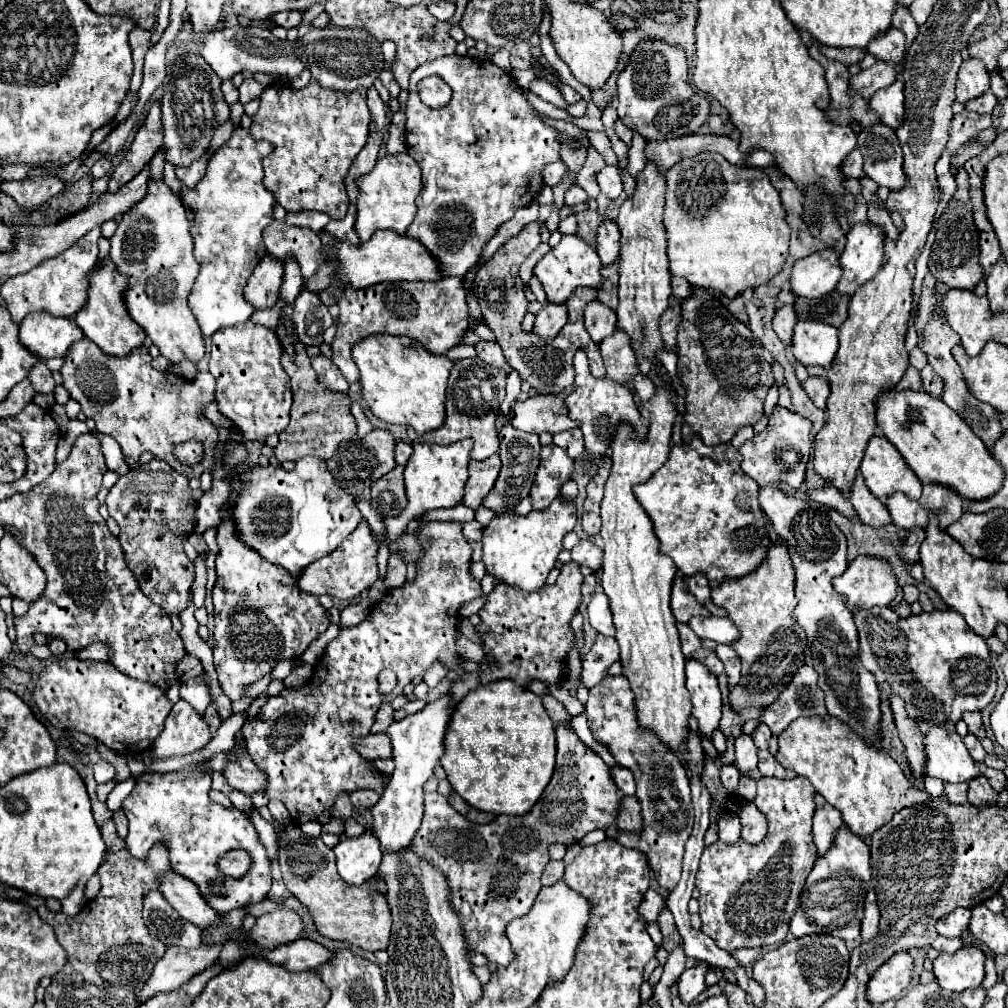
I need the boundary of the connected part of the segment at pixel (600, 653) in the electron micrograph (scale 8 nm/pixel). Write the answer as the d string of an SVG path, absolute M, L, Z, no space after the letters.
M599 634L595 644L583 658L583 674L581 674L583 684L587 688L593 688L597 682L603 680L603 676L607 676L609 666L617 660L619 660L619 646L615 638L607 638Z

